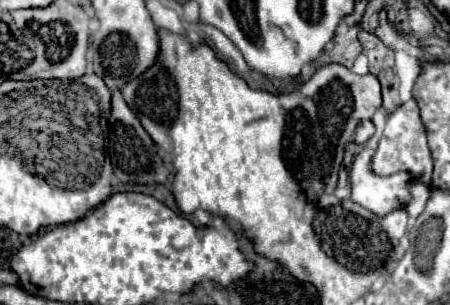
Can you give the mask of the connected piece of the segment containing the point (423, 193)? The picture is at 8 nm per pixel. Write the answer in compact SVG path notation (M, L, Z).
M415 180L413 186L411 186L411 194L413 194L413 200L411 200L411 204L405 206L405 210L407 210L407 214L409 214L411 218L417 218L417 216L423 212L425 204L427 204L427 200L429 200L431 190L429 190L427 184Z

